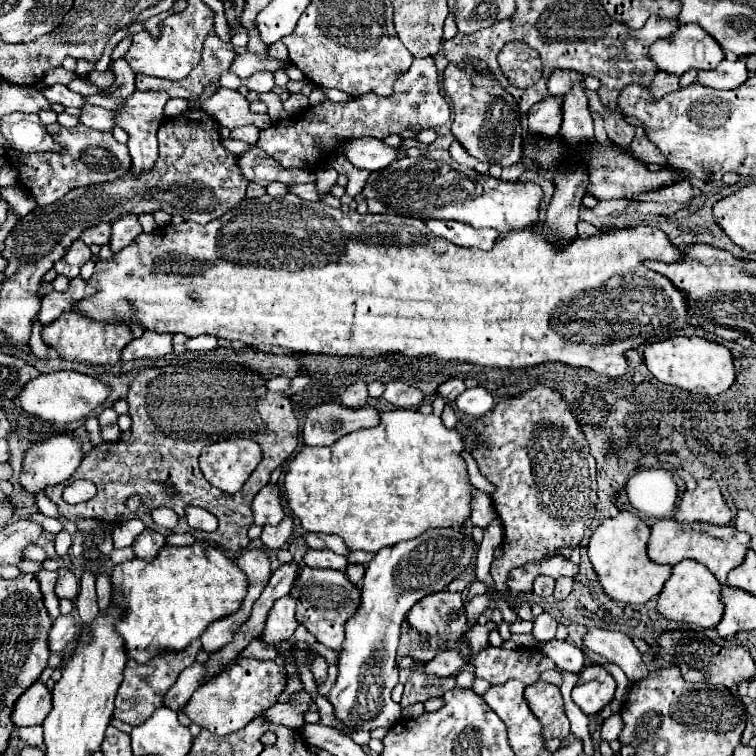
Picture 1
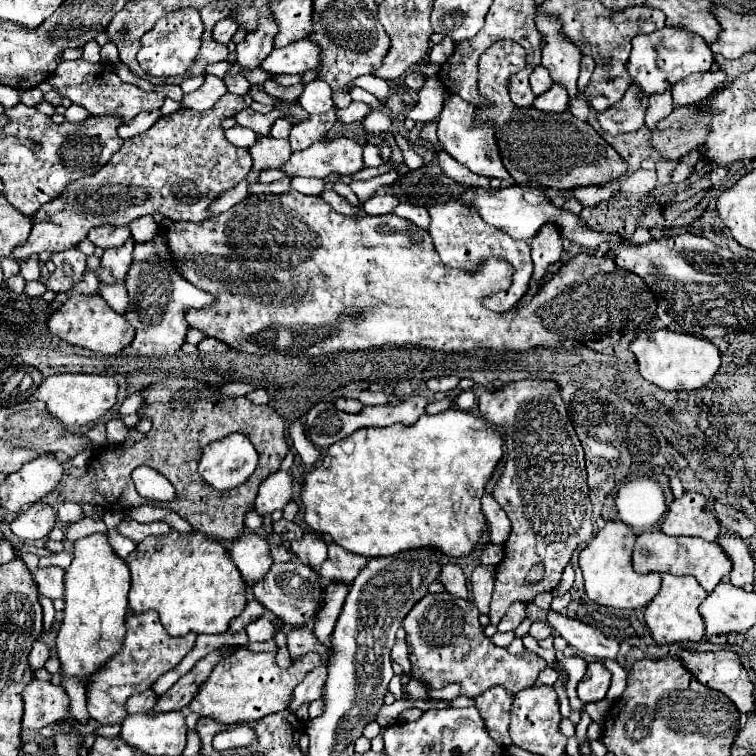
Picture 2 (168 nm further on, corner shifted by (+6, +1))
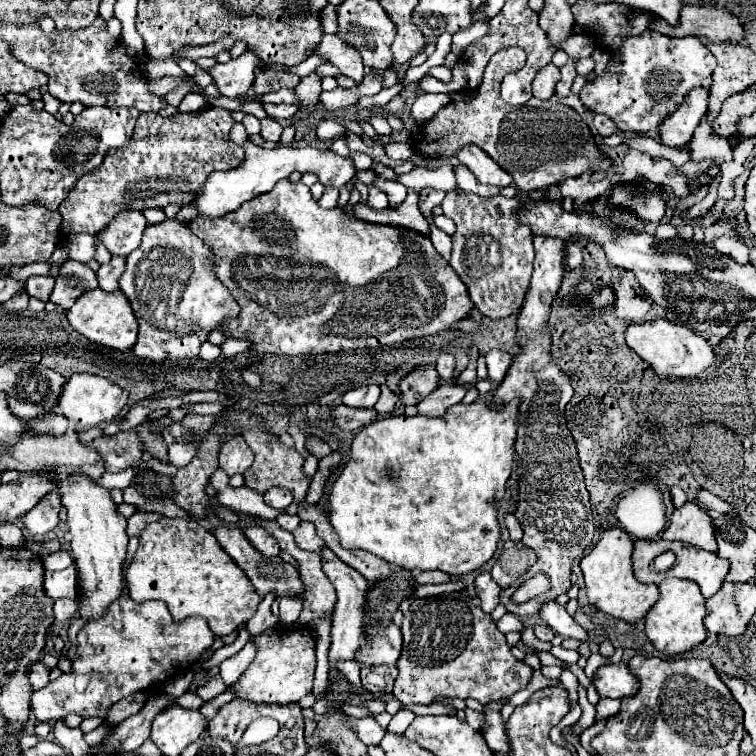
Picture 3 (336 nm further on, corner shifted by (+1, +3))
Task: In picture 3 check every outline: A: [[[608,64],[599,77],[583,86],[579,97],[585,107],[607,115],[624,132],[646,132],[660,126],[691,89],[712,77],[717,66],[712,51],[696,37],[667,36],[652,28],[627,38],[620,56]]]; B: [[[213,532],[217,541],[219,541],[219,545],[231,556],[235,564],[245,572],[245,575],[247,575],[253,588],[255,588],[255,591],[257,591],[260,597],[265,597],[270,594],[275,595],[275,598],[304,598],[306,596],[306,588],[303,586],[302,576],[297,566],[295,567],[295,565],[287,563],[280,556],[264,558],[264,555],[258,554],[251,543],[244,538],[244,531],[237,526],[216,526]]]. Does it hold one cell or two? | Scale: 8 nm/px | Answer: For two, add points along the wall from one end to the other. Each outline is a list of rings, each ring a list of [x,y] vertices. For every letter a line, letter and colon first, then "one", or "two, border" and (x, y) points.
A: one
B: one

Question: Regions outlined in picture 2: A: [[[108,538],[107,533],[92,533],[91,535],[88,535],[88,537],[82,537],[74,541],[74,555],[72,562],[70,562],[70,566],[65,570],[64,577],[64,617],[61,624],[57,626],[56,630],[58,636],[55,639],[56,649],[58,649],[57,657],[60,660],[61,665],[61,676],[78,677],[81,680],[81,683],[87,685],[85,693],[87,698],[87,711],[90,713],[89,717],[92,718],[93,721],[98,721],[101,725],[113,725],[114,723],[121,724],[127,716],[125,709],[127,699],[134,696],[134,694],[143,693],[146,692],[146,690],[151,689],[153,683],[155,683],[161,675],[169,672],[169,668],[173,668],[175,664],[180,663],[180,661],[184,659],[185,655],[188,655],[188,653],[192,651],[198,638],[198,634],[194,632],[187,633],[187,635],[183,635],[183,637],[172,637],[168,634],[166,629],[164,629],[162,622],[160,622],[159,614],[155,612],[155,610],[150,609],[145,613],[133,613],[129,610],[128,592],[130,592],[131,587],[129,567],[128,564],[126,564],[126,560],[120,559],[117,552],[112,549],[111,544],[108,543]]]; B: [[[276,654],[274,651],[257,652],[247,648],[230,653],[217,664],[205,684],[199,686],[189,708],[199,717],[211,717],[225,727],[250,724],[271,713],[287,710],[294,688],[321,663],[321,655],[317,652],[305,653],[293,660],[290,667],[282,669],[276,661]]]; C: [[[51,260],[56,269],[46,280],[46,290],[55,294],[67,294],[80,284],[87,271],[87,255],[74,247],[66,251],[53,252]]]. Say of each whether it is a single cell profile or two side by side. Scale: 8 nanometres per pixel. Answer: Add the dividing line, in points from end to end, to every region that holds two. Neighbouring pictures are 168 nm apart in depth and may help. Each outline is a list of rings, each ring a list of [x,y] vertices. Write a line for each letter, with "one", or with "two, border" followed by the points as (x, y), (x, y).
A: two, border (129, 610), (124, 617), (125, 630), (121, 647), (87, 680), (87, 685)
B: one
C: one

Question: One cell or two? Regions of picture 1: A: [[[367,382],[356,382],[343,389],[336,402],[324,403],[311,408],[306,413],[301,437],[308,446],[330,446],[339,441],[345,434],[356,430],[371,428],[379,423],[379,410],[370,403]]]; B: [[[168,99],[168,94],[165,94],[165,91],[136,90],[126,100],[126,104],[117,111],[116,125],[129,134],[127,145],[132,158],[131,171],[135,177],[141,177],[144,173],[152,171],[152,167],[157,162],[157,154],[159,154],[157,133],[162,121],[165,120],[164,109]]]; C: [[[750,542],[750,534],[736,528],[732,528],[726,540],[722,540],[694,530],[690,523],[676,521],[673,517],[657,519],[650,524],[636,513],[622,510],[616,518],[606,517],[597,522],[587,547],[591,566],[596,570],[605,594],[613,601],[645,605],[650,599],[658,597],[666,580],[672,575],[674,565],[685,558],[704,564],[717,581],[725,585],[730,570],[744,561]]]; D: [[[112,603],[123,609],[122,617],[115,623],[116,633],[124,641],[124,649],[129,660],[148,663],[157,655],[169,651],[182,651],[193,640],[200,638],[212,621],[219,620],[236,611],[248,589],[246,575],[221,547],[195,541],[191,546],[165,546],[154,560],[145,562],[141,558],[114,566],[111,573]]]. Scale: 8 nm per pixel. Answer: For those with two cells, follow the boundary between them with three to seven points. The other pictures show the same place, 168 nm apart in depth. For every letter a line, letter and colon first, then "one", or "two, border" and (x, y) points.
A: two, border (337, 401), (352, 407), (370, 403)
B: one
C: two, border (651, 524), (646, 552), (657, 563), (669, 564), (672, 567)
D: one

